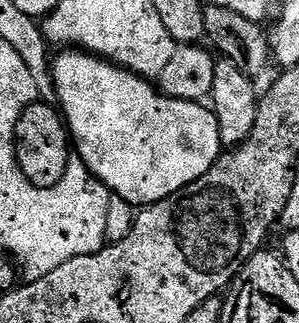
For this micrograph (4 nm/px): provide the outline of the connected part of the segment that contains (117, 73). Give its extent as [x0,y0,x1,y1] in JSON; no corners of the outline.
[52,50,224,206]

